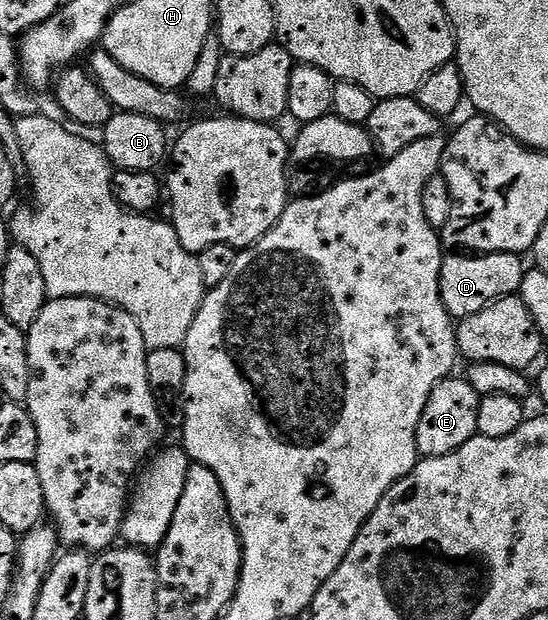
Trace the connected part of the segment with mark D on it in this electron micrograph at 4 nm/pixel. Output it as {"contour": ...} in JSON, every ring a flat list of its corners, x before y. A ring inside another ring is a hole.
{"contour":[[516,253,446,256,441,262,441,298,450,317,470,317,501,297,520,294,527,272,527,266,521,261,524,260]]}

